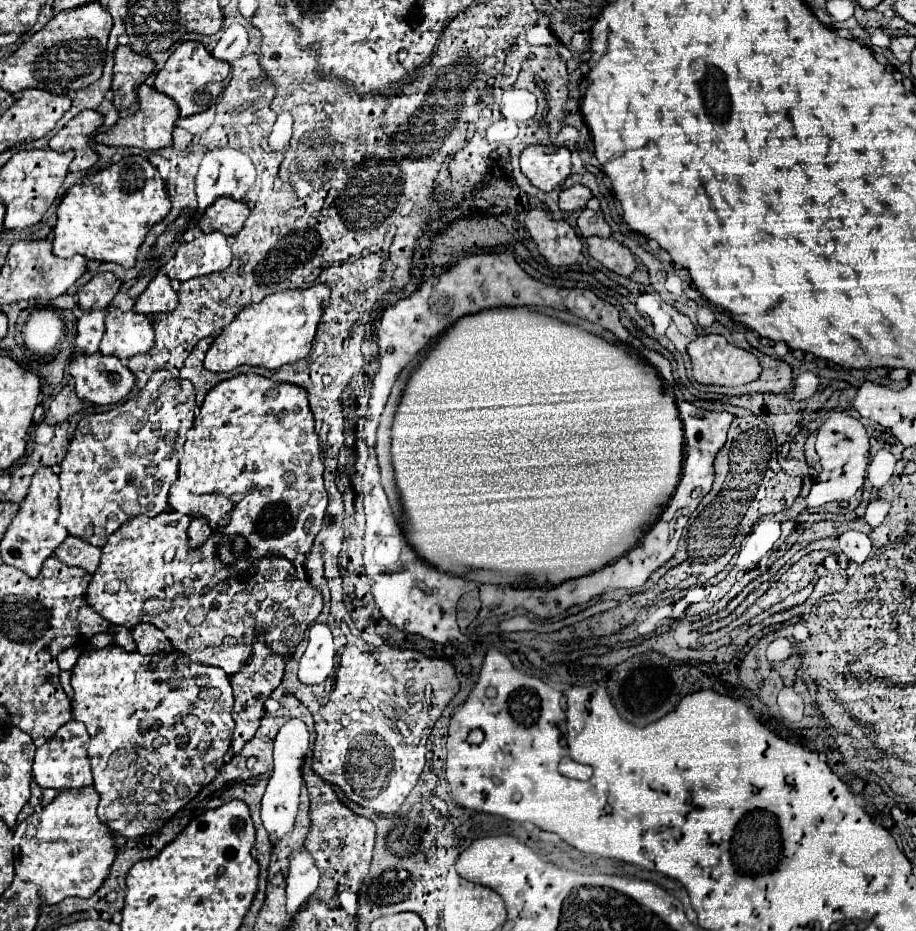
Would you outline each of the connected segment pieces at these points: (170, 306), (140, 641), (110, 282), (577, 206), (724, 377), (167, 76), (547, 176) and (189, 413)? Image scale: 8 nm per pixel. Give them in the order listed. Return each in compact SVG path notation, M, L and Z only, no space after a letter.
M157 272L155 278L149 282L147 290L137 298L135 310L139 314L159 314L159 312L173 312L177 306L177 292L169 284L169 276Z
M145 622L135 624L131 628L131 636L133 636L133 642L137 646L137 652L141 652L141 654L169 652L169 648L171 648L171 642L153 624L145 624Z
M101 272L93 276L85 286L77 290L79 296L79 308L85 310L105 310L115 294L121 290L123 282L111 274L111 272Z
M571 186L567 190L561 190L559 194L559 208L563 212L573 212L573 210L583 210L591 198L591 190L587 186Z
M707 334L697 336L693 342L689 342L687 352L693 362L693 376L701 384L723 384L723 386L743 386L747 382L753 382L761 374L761 364L757 356L751 352L737 348L725 340L721 334Z
M187 40L175 48L167 64L157 72L153 88L161 94L167 94L171 100L175 100L181 116L191 116L211 108L217 102L217 96L223 88L223 80L227 78L229 72L231 72L229 64L213 58L201 42Z
M527 146L521 152L521 172L535 188L551 192L571 174L571 152L565 146Z
M157 370L147 384L139 390L137 396L125 400L103 414L85 416L75 436L69 444L69 450L61 462L61 492L59 492L59 510L61 524L75 538L81 538L93 546L103 548L107 536L111 536L127 520L147 514L157 516L159 510L169 508L169 490L177 480L177 464L187 440L187 430L193 426L195 418L195 392L187 380L169 376L165 370Z

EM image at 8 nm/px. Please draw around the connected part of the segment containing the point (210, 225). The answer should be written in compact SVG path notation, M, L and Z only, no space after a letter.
M221 196L205 210L205 214L197 220L197 224L203 232L219 230L227 236L235 236L243 228L247 216L249 216L249 206L243 200Z

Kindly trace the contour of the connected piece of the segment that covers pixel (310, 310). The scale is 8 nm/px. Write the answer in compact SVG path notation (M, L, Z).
M315 284L303 290L285 290L269 294L259 304L251 304L237 314L237 318L213 340L203 364L211 372L227 372L241 364L265 368L281 368L283 364L293 364L309 354L321 314L327 306L327 284Z

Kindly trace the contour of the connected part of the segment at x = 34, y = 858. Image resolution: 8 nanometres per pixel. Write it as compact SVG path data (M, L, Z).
M87 786L87 788L81 788L81 790L69 790L69 792L61 792L61 794L59 794L59 796L57 796L57 798L55 798L55 800L53 800L49 806L45 806L45 808L43 808L39 814L35 812L35 814L31 814L29 818L25 818L25 820L23 820L23 822L21 822L17 828L9 828L9 830L13 830L13 868L15 876L17 876L17 878L21 878L23 882L31 882L31 884L35 884L35 886L37 886L37 892L39 892L39 900L41 900L41 902L45 902L45 904L59 904L61 900L65 900L65 898L69 898L69 896L77 896L77 898L89 898L89 896L91 896L91 894L93 894L93 892L95 892L95 890L97 890L97 888L103 884L103 880L109 876L109 866L113 864L113 858L115 858L115 842L111 840L111 830L109 830L109 828L107 828L107 826L105 826L105 824L99 820L99 816L97 816L97 804L99 804L99 796L97 796L97 792L93 790L93 786Z

